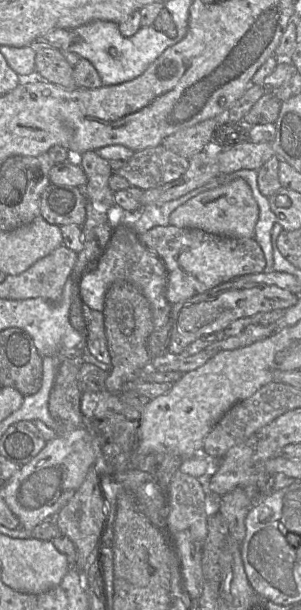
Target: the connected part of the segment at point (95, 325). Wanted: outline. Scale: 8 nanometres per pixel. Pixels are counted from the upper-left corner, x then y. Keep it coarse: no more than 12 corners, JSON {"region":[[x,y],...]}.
{"region":[[83,303],[86,349],[110,365],[104,315]]}

